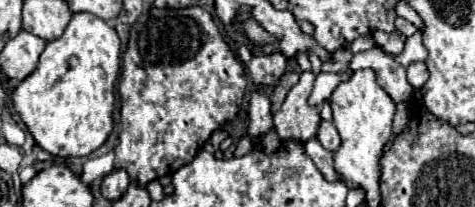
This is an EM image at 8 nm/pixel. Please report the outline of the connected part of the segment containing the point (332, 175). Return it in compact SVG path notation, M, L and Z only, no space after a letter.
M317 138L305 142L305 152L315 162L315 166L325 176L325 180L329 180L329 182L339 182L341 180L341 174L333 168L333 152L325 150Z

